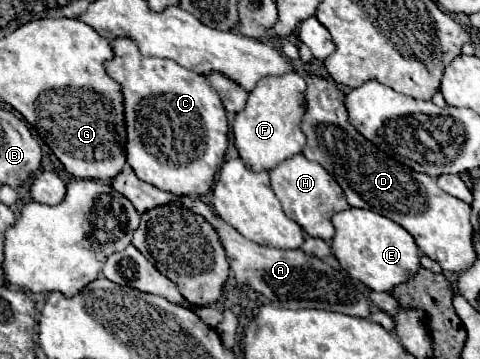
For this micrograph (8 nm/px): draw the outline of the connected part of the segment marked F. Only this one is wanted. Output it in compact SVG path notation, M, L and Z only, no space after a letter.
M290 72L282 78L262 78L262 82L258 82L258 86L250 92L244 112L238 112L232 124L234 146L250 170L272 170L274 166L302 152L306 142L300 130L300 120L304 114L304 90L306 82Z

